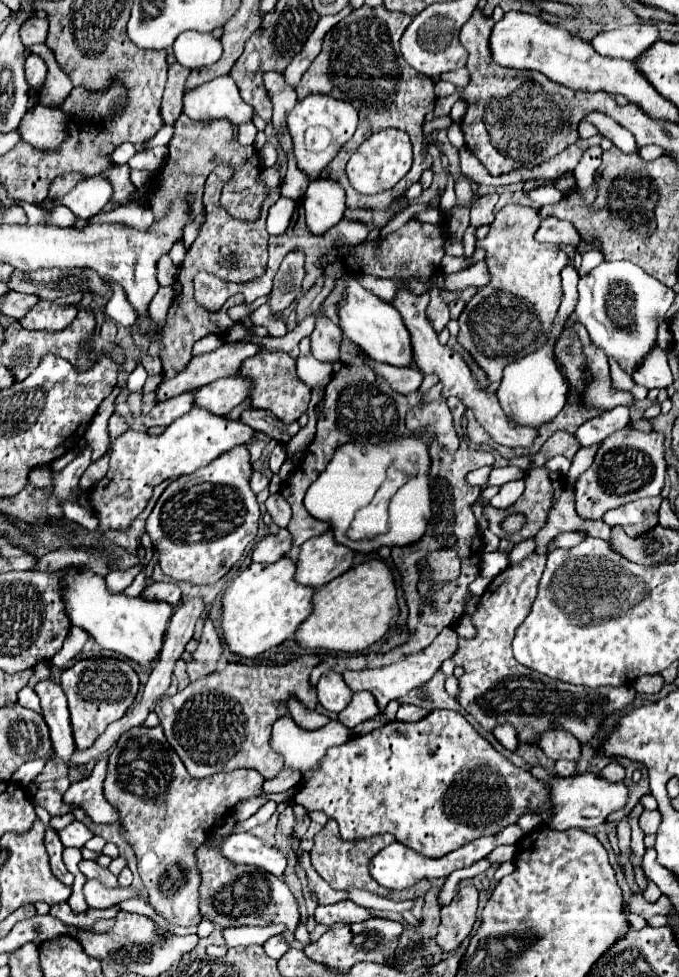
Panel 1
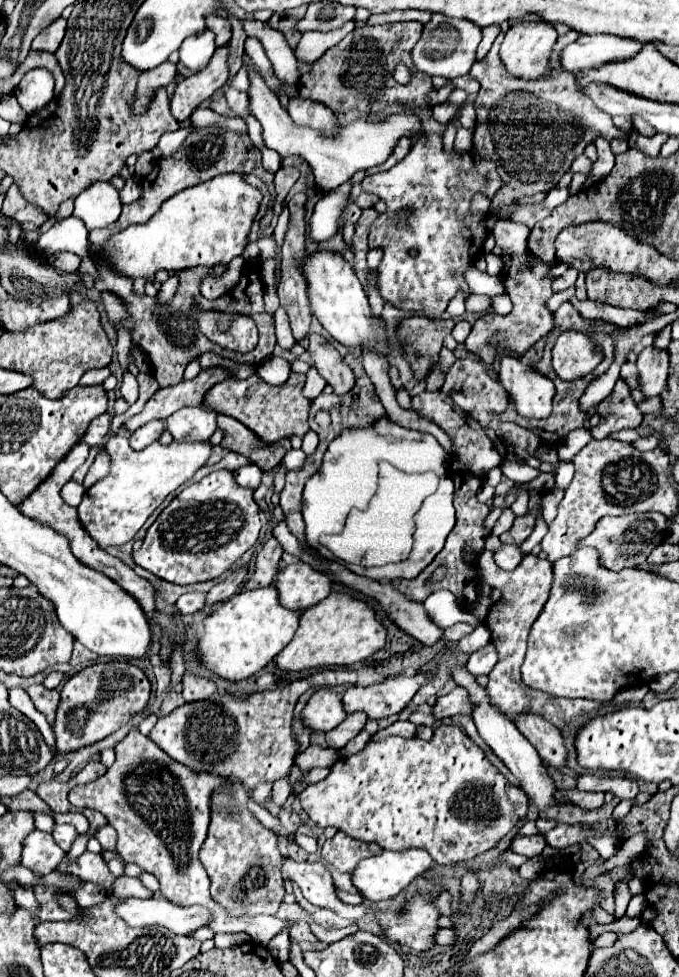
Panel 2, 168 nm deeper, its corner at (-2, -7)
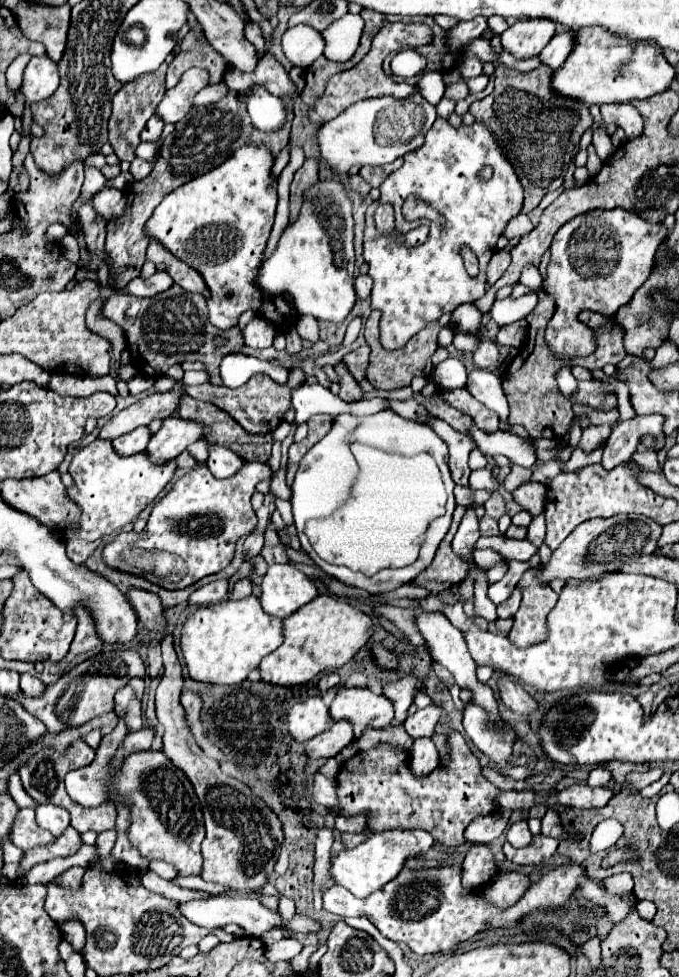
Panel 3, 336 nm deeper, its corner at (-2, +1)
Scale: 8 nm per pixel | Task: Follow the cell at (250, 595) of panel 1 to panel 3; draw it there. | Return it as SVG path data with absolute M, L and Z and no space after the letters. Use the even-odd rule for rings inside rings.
M257 597L241 601L221 601L197 609L181 629L181 651L189 677L211 685L239 685L259 665L259 661L281 645L281 621L263 613Z

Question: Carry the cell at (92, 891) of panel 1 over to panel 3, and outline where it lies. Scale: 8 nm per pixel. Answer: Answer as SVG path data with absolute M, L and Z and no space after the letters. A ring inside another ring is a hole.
M235 893L235 895L223 895L223 897L211 897L205 901L189 901L189 903L181 903L181 911L185 913L185 917L189 921L193 921L199 927L223 927L229 923L235 923L239 927L245 929L245 933L249 937L261 937L265 931L271 929L287 929L289 933L297 935L297 933L317 933L323 929L323 925L303 913L295 913L291 921L283 919L279 911L273 911L265 905L261 905L261 901L257 899L257 895L249 895L249 893Z

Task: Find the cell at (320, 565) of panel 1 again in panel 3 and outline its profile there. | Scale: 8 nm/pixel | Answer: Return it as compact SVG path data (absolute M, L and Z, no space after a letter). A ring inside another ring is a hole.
M283 563L271 565L259 585L261 609L277 619L285 619L317 597L315 583L299 569Z

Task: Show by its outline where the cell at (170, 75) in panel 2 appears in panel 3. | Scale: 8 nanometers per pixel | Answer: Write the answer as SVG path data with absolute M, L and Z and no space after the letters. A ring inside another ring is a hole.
M161 65L157 71L147 73L145 77L139 77L137 81L129 85L123 85L113 97L113 113L109 117L109 143L113 147L113 153L121 161L131 163L135 159L135 149L139 145L139 133L143 131L145 123L155 113L155 107L159 105L165 93L165 71L167 71L167 65Z

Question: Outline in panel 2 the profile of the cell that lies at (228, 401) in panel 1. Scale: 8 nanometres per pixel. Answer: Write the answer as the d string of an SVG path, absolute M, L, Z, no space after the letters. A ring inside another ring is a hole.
M203 403L195 407L183 407L167 419L167 429L173 433L173 439L195 439L205 441L217 429L217 417L221 413L215 409L205 409Z

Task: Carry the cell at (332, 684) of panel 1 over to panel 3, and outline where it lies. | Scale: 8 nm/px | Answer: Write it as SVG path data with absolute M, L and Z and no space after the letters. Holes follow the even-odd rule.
M319 695L307 697L305 701L293 705L287 711L287 731L291 739L305 743L315 735L323 733L333 723L327 711L329 707L323 703Z

